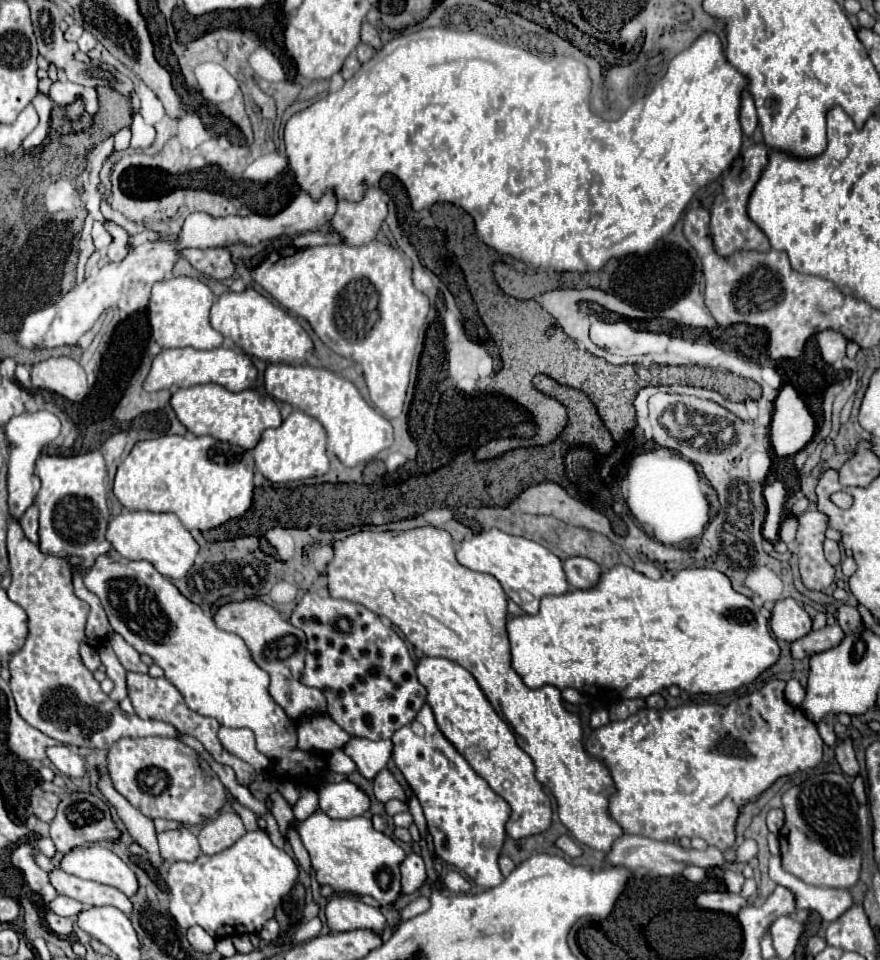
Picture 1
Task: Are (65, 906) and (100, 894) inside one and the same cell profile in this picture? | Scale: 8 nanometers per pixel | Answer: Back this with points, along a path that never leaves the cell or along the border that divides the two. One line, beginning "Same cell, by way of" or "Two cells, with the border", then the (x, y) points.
Two cells, with the border (59, 895), (65, 895), (66, 897), (71, 897), (76, 901), (80, 901), (80, 903), (83, 903), (85, 905), (85, 908)

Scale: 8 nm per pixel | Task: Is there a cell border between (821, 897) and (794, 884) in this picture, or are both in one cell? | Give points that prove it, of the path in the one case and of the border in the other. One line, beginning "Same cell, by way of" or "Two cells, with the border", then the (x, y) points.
Same cell, by way of (808, 895)

